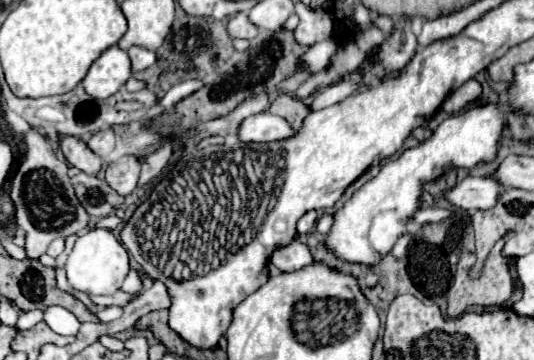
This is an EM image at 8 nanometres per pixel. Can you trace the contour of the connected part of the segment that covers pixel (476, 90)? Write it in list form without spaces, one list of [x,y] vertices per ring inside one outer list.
[[[470,79],[468,83],[464,83],[460,89],[452,91],[446,101],[442,103],[442,109],[448,113],[448,115],[454,115],[454,113],[460,113],[462,109],[470,107],[474,101],[478,101],[482,97],[482,85],[480,81],[476,79]]]

